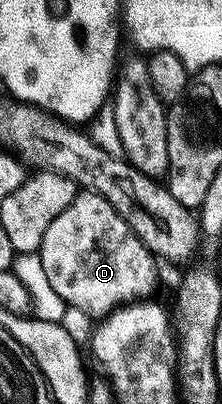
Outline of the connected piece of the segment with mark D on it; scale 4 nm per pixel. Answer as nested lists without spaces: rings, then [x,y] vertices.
[[[79,191],[74,200],[48,226],[40,249],[49,285],[71,309],[79,308],[95,318],[102,318],[122,303],[144,296],[158,280],[155,261],[138,236],[112,210],[100,194]]]

